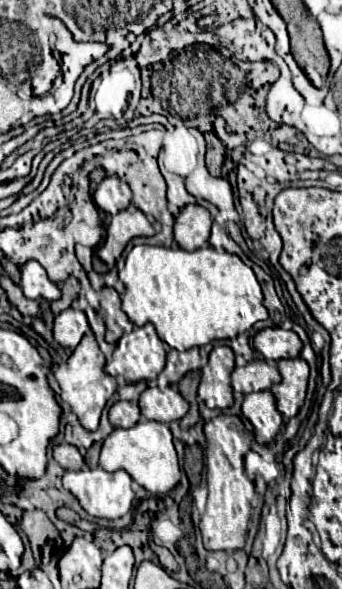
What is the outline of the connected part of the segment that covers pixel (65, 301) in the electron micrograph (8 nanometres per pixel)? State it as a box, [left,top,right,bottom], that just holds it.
[50,276,80,315]

